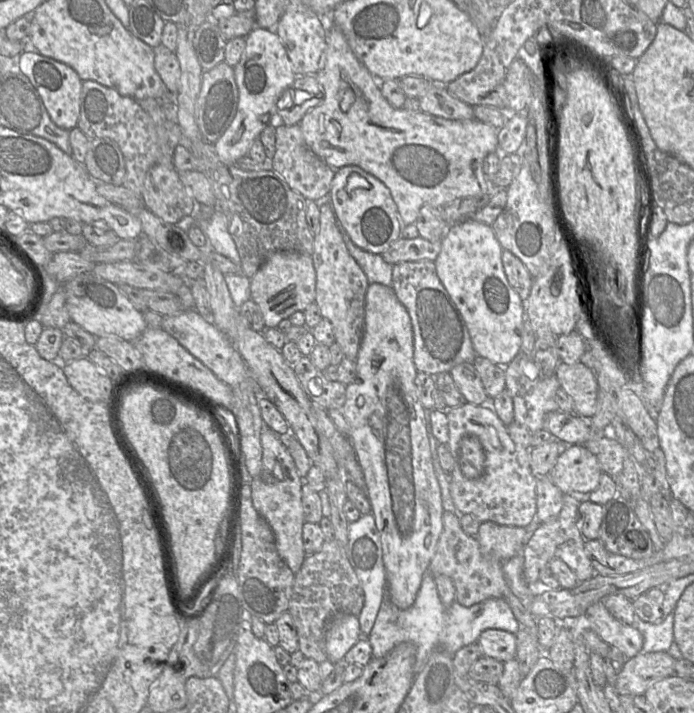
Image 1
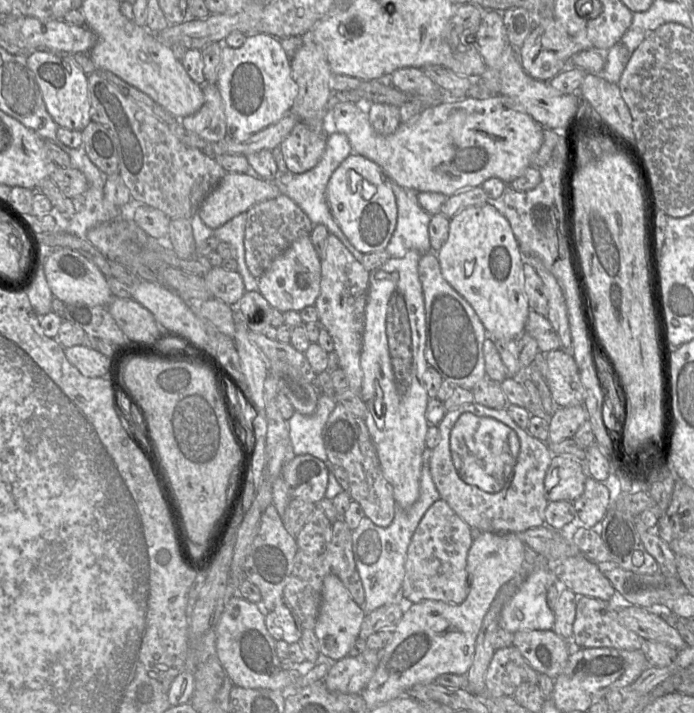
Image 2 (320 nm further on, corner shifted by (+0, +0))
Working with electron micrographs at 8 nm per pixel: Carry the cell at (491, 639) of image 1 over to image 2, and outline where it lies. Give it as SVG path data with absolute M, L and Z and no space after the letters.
M553 630L518 631L513 634L515 646L538 673L555 679L565 667L573 645Z

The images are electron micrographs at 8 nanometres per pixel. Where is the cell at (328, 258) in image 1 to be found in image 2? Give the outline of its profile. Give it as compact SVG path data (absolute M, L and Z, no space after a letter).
M333 234L326 242L324 258L321 259L320 294L315 301L319 324L326 328L334 342L339 367L345 372L348 389L360 395L363 371L360 358L363 344L365 307L367 303L370 272L345 245Z

